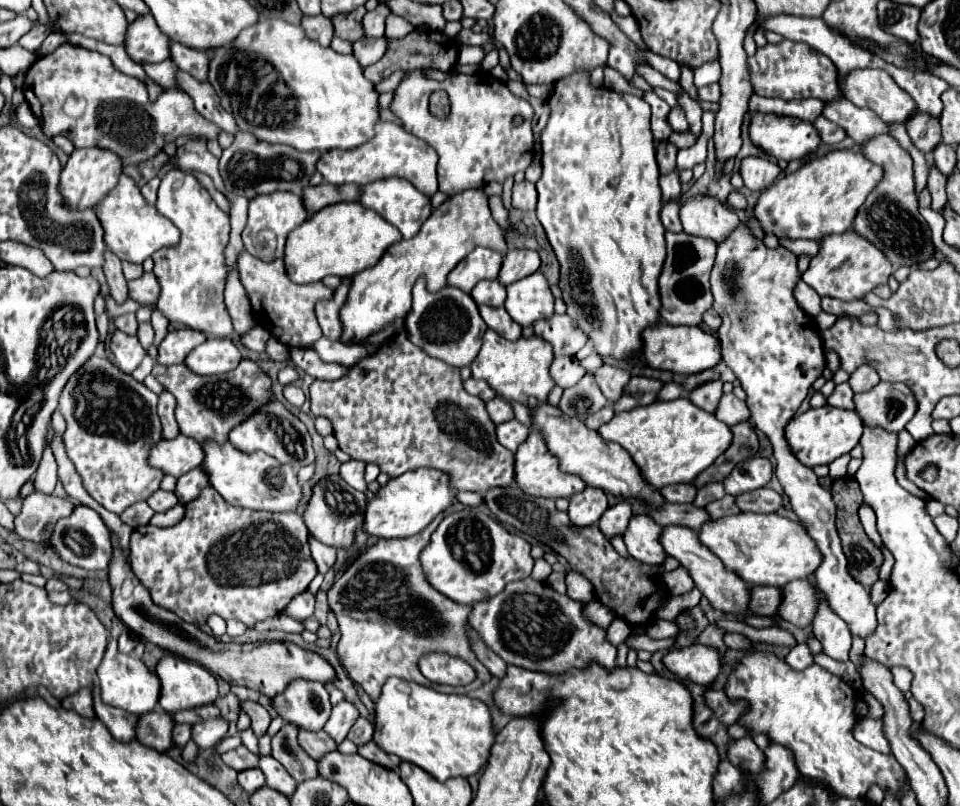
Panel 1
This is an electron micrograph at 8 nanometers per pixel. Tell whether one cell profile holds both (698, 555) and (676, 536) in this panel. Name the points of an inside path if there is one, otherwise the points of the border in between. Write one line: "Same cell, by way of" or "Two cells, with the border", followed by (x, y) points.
Same cell, by way of (698, 552)

